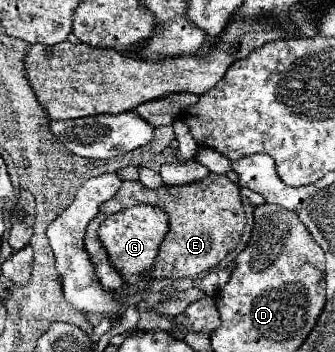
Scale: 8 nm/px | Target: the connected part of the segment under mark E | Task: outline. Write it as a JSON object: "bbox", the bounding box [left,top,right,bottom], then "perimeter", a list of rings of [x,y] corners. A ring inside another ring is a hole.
{"bbox":[84,173,245,293],"perimeter":[[[209,173],[205,179],[195,183],[171,185],[171,187],[163,185],[159,189],[149,189],[139,181],[123,181],[121,189],[109,201],[105,201],[97,217],[89,221],[84,240],[99,285],[109,293],[121,289],[123,281],[121,277],[117,279],[117,271],[113,271],[111,263],[108,263],[108,255],[98,238],[98,228],[101,221],[105,221],[109,215],[139,203],[149,203],[169,213],[169,233],[161,243],[159,257],[155,261],[155,271],[145,273],[154,280],[201,275],[211,267],[215,267],[219,261],[229,261],[232,258],[231,251],[235,254],[235,247],[238,249],[241,245],[241,235],[245,229],[245,211],[239,199],[239,187],[227,175]]]}

